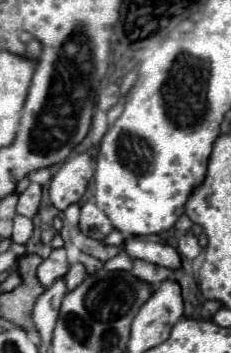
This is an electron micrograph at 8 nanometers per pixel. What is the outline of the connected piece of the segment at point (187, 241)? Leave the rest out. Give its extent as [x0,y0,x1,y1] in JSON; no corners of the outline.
[177,232,201,260]

